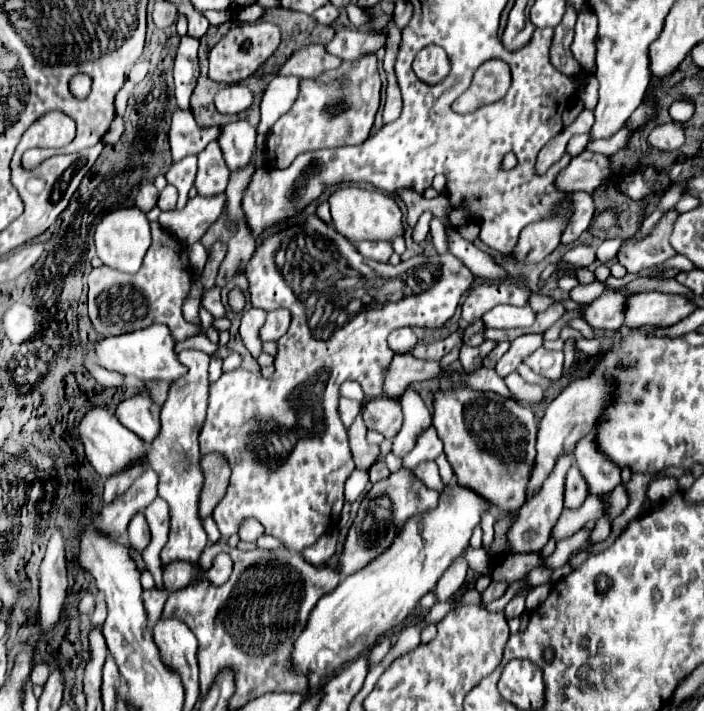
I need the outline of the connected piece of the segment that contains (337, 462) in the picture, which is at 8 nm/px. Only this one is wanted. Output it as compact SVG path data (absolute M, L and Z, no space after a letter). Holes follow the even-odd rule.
M308 216L300 228L286 228L284 232L262 238L246 264L246 278L250 304L254 308L262 308L266 312L286 308L292 314L292 322L288 332L278 340L274 378L270 376L270 380L266 380L258 374L238 368L222 374L220 380L210 386L208 414L198 436L200 454L206 456L218 452L228 460L232 470L226 496L214 508L212 518L224 540L236 534L242 518L256 518L264 526L266 534L278 538L288 550L302 552L338 524L340 510L344 506L344 482L354 470L346 428L338 413L340 386L346 380L356 380L362 384L366 396L384 396L386 370L394 356L387 344L388 334L404 326L442 328L452 318L462 294L470 288L472 272L450 252L442 256L420 254L400 262L398 266L374 262L364 258L350 240L334 232L334 228L330 228L318 216ZM304 238L310 244L306 262ZM266 424L278 424L280 428L296 430L298 442L288 458L270 458L264 464L252 452L252 446L258 442L258 436Z

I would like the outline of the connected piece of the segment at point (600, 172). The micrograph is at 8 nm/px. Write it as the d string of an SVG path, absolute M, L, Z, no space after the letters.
M584 150L582 154L574 156L570 164L558 172L554 186L562 192L592 192L604 180L608 180L612 168L608 166L608 158L602 154L594 154Z

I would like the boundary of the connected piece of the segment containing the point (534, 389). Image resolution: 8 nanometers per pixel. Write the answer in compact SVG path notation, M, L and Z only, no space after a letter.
M512 372L512 374L506 376L504 380L506 380L506 386L510 388L510 392L514 392L514 396L516 396L520 402L530 402L530 404L540 402L540 398L542 398L542 388L524 382L518 372Z

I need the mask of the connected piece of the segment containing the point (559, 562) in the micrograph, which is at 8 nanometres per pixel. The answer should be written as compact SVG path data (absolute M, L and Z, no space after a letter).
M587 522L576 534L557 542L554 552L546 558L544 565L551 569L563 566L573 550L578 549L585 543L594 528L595 522Z

